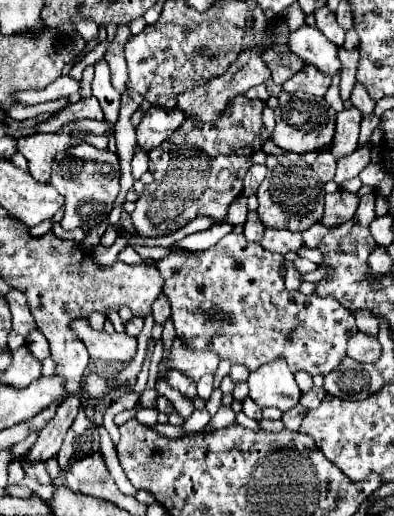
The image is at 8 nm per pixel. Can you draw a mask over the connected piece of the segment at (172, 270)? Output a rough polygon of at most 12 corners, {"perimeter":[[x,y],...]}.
{"perimeter":[[228,233],[156,261],[178,339],[248,371],[330,373],[358,333]]}

